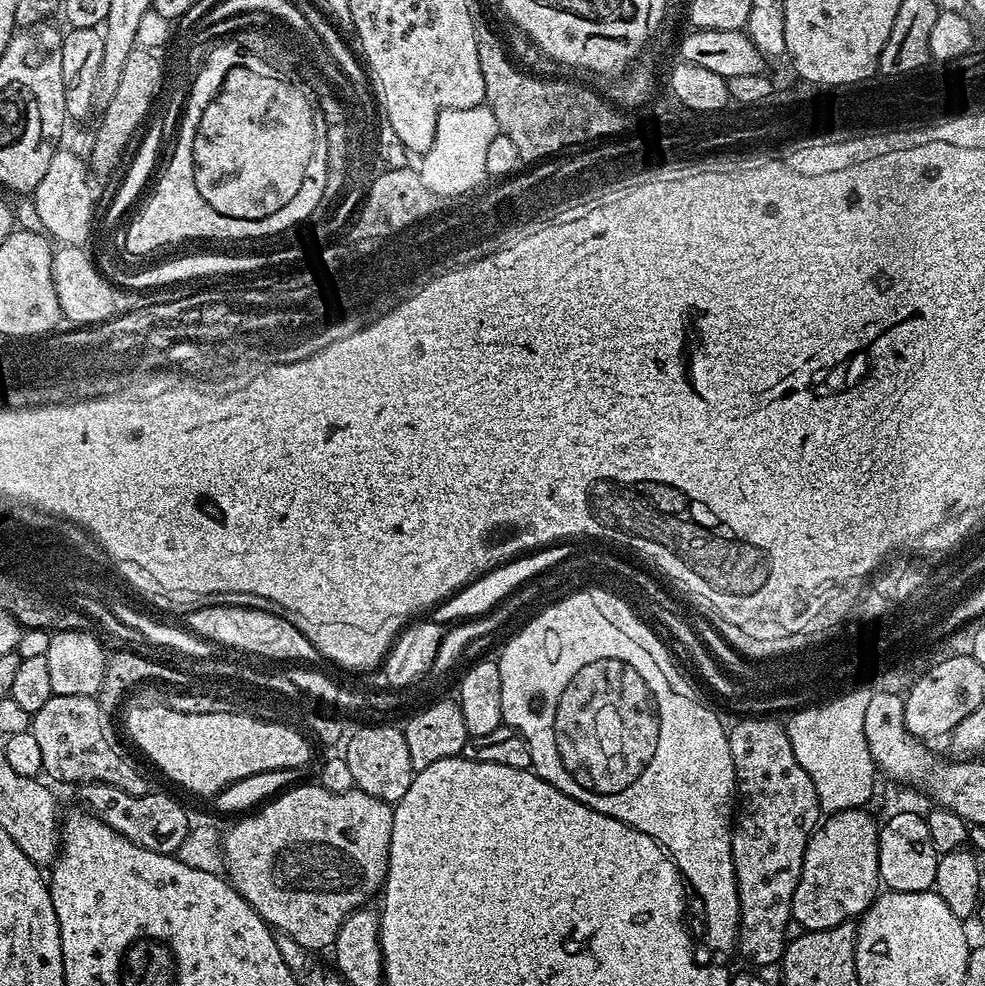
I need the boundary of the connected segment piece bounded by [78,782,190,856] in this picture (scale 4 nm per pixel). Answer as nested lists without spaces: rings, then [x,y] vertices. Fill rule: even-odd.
[[[102,782],[79,785],[80,800],[85,809],[97,816],[102,823],[110,826],[118,834],[122,834],[127,840],[133,840],[135,844],[146,850],[161,852],[167,856],[173,855],[186,842],[186,834],[190,830],[188,824],[188,812],[172,796],[164,792],[150,790],[145,796],[126,794],[126,790],[118,790],[118,786],[110,786]]]

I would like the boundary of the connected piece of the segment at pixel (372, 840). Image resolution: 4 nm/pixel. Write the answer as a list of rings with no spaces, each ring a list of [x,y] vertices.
[[[319,782],[306,783],[297,783],[295,786],[289,787],[287,790],[273,796],[267,803],[257,807],[251,814],[237,819],[237,824],[228,833],[226,831],[223,833],[224,867],[227,879],[232,887],[236,889],[237,894],[242,898],[246,898],[248,905],[277,933],[288,936],[294,942],[298,942],[298,946],[303,948],[309,950],[324,948],[324,950],[328,950],[331,949],[334,938],[346,917],[354,910],[365,907],[369,902],[372,902],[372,899],[375,901],[378,893],[383,889],[384,879],[388,877],[388,847],[392,837],[392,814],[394,808],[393,805],[387,804],[385,800],[379,800],[359,790],[331,792],[322,787]]]

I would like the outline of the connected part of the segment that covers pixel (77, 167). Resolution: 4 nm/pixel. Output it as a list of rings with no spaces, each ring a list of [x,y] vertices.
[[[58,148],[45,177],[32,193],[34,210],[41,222],[40,225],[57,243],[67,247],[85,247],[90,236],[92,210],[96,204],[96,190],[92,182],[89,163],[74,152]]]

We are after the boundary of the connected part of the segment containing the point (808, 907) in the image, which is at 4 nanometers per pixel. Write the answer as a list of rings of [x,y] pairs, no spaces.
[[[851,808],[845,812],[831,813],[817,827],[813,832],[812,837],[808,839],[808,845],[806,846],[806,854],[804,855],[804,861],[802,862],[802,874],[798,878],[798,886],[794,890],[794,898],[792,899],[792,918],[799,922],[804,930],[810,932],[817,932],[818,930],[826,930],[827,928],[833,928],[839,924],[847,924],[855,921],[857,918],[864,915],[865,910],[876,901],[878,893],[881,891],[882,885],[880,883],[880,871],[878,870],[878,842],[880,841],[880,829],[878,827],[878,820],[868,813],[868,810],[864,808]]]

